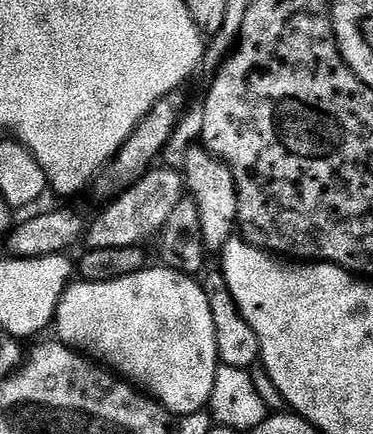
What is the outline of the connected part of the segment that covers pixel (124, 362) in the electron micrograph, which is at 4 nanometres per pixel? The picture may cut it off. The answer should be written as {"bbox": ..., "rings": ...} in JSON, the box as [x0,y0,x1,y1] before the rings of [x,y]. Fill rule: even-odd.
{"bbox":[53,267,221,415],"rings":[[[148,267],[140,273],[101,283],[76,280],[68,285],[60,299],[53,322],[54,331],[54,336],[64,345],[102,363],[130,384],[142,387],[173,415],[208,408],[221,362],[209,299],[194,276],[166,267]]]}

